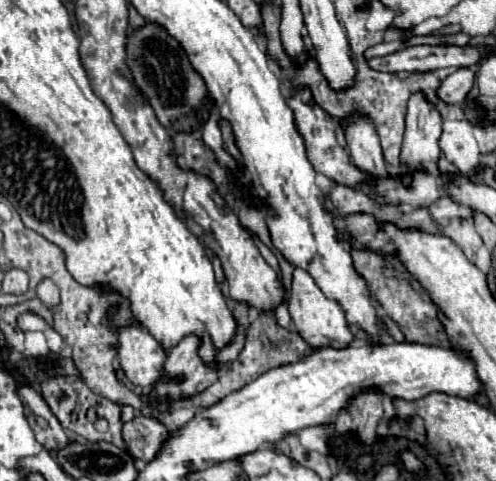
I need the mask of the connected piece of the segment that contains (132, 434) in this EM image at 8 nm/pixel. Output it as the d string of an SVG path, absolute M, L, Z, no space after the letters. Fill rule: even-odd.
M135 416L131 422L123 424L123 440L129 454L137 460L151 462L157 456L157 450L161 450L165 438L169 438L169 432L155 418Z

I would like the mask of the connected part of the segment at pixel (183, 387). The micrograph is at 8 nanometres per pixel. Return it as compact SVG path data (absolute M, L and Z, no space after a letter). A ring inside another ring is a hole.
M231 302L231 312L233 312L233 318L235 318L235 322L237 322L235 338L233 338L227 346L223 346L221 350L217 350L213 364L207 364L207 362L201 360L201 356L199 356L201 340L197 338L197 334L185 336L177 346L173 346L173 348L169 350L169 360L167 360L167 364L165 364L165 372L167 372L169 376L181 376L183 382L181 382L181 384L173 384L173 382L157 382L157 386L151 390L151 394L153 394L155 398L169 398L169 400L193 398L195 394L199 394L199 392L203 392L207 386L211 386L211 384L219 378L219 374L221 374L221 372L223 372L223 370L239 356L239 352L243 350L243 344L245 344L251 308L249 308L249 304L245 304L245 302Z

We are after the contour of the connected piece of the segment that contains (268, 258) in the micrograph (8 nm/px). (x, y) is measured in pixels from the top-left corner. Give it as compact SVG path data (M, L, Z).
M253 236L253 240L255 240L255 244L257 244L257 248L259 248L261 256L265 258L265 262L267 262L269 266L277 268L277 272L281 272L281 270L279 270L279 264L277 264L277 258L273 256L273 252L271 252L271 250L269 250L269 248L267 248L267 246L265 246L265 244L263 244L263 242L257 238L257 236Z

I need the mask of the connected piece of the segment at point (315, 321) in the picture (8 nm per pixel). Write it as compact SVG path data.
M295 268L293 270L293 286L291 286L291 298L289 298L289 314L293 318L293 324L297 328L297 332L305 338L305 342L309 342L315 348L321 346L331 346L331 348L345 348L351 344L353 340L353 330L345 318L345 310L341 308L339 302L329 300L319 286L315 284L315 280L303 270L303 268Z

